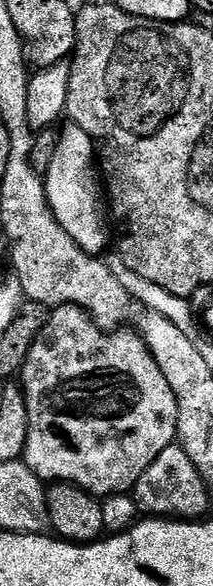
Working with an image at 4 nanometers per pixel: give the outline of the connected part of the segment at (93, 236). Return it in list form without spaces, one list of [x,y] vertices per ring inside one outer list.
[[[74,124],[62,127],[57,144],[57,152],[53,156],[53,164],[49,164],[45,175],[47,183],[47,199],[57,216],[57,224],[77,240],[77,244],[87,254],[102,255],[107,245],[112,245],[113,230],[109,225],[109,206],[105,201],[105,186],[101,181],[100,171],[97,169],[97,155],[95,153],[95,139],[90,138],[84,130]]]

